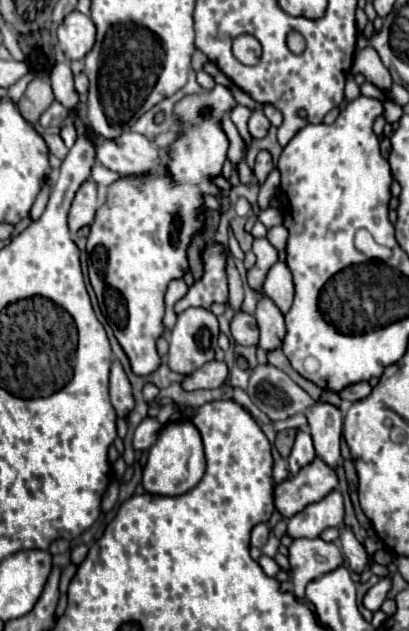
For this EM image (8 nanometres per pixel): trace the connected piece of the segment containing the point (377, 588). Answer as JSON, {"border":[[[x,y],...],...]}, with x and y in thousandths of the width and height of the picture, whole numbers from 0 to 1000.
{"border":[[[954,914],[929,918],[929,921],[895,940],[895,946],[890,946],[890,962],[905,965],[905,968],[924,968],[929,959],[934,959],[934,952],[944,949],[944,940],[954,937],[954,930],[958,930],[958,918],[954,918]]]}

